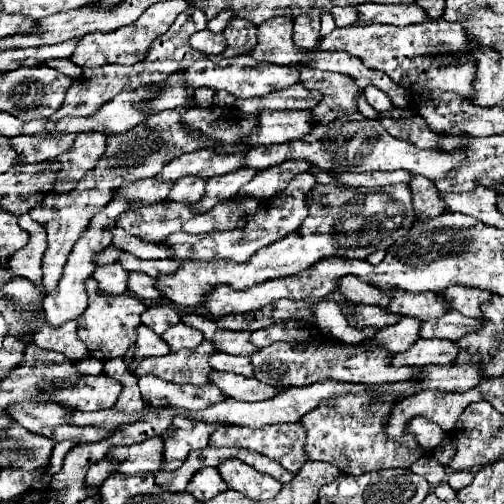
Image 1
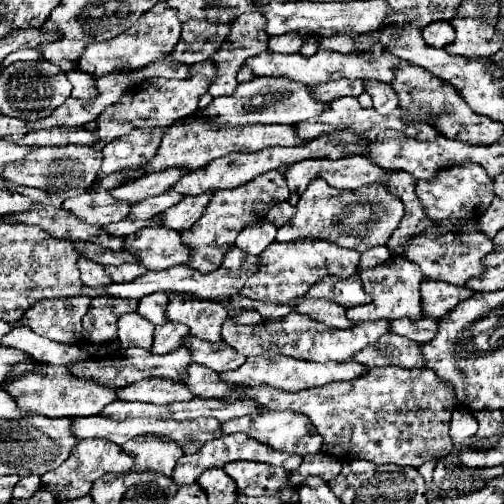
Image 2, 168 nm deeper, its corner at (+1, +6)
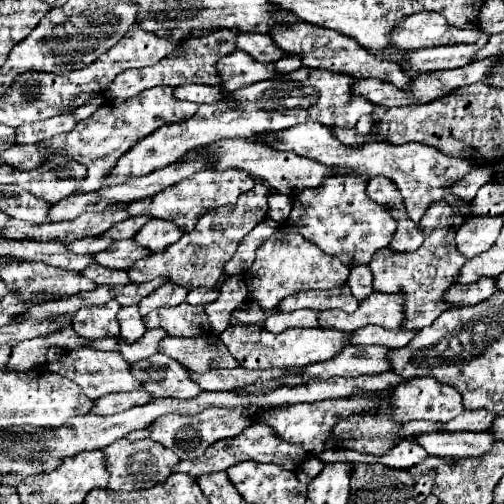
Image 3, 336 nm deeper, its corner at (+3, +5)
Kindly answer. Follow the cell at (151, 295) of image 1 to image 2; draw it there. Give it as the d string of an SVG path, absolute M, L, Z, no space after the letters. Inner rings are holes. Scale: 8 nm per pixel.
M125 263L119 267L107 267L105 271L115 283L129 283L129 281L143 277L147 273L147 269L143 269L139 263Z

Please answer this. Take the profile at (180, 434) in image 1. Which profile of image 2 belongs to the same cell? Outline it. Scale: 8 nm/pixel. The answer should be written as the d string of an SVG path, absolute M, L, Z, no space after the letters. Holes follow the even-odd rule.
M135 437L135 441L127 441L121 449L135 459L129 473L149 471L163 473L165 477L171 477L175 463L183 455L177 445L171 445L171 441L155 441L155 437Z

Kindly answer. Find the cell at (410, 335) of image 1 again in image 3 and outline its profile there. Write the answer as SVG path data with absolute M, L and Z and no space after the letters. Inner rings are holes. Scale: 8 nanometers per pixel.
M229 324L219 338L229 348L231 356L245 368L299 368L335 358L349 344L349 334L353 332L329 328L289 328L281 334L273 334L261 326Z

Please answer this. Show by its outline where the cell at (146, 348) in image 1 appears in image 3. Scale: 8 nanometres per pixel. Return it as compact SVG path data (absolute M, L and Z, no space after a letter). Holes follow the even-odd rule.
M137 306L121 308L119 314L117 314L117 320L119 320L119 326L121 326L121 338L129 344L137 342L137 338L141 338L141 334L145 334L145 330L147 330Z

